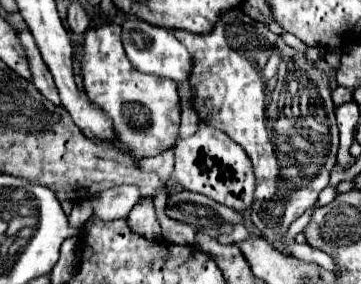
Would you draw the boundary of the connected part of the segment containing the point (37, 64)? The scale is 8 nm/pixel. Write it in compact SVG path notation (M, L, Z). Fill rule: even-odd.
M19 30L17 38L19 38L19 42L21 42L21 46L27 54L27 62L29 62L29 70L31 70L31 82L37 86L37 90L47 100L51 100L53 104L61 104L57 88L53 84L53 76L51 76L51 72L47 70L47 66L41 58L41 52L39 52L35 40L33 40L33 34L29 30Z

